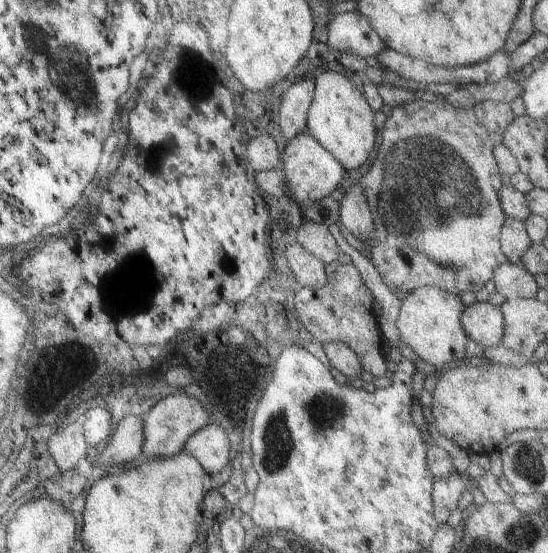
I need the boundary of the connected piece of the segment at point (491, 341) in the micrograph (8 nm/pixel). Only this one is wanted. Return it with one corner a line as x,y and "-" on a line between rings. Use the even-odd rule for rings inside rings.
474,302
462,309
460,325
464,335
482,348
497,346
502,337
502,315
499,306

